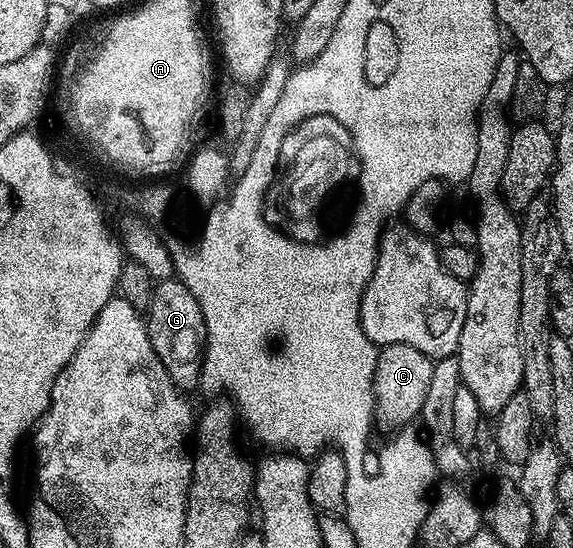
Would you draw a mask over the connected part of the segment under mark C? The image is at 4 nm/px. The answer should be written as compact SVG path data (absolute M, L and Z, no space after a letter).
M388 344L379 349L374 369L374 412L379 427L397 431L409 427L410 421L419 417L433 368L434 362L429 356L408 344Z

